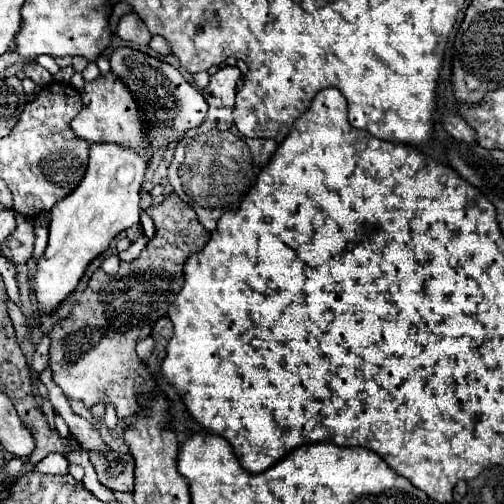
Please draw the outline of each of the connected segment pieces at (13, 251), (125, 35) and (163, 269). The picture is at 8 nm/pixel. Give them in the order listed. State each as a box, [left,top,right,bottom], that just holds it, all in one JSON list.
[[2,216,34,266],[116,12,150,44],[50,192,210,422]]

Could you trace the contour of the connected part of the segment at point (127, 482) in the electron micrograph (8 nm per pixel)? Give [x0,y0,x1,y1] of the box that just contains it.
[90,452,134,492]

